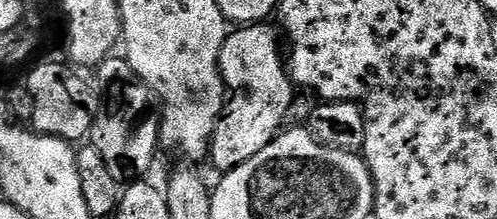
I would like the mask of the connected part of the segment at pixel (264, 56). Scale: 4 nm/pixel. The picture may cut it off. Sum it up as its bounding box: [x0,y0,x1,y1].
[209,22,296,174]

